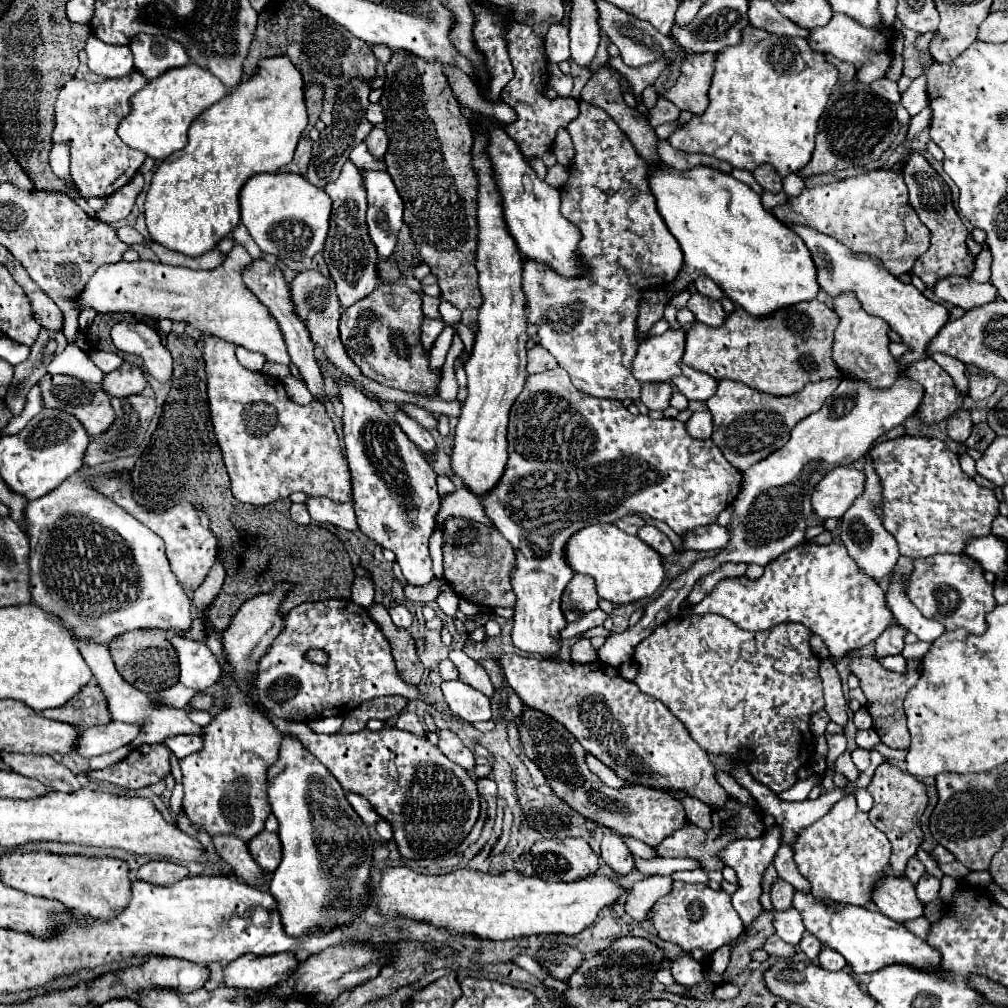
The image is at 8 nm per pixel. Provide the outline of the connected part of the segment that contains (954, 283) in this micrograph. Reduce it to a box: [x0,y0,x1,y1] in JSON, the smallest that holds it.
[934,276,996,310]

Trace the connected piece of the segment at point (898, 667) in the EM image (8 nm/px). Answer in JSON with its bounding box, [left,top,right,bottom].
[878,654,906,674]

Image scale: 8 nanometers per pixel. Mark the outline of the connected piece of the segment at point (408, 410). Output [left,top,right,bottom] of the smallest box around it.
[396,404,438,430]

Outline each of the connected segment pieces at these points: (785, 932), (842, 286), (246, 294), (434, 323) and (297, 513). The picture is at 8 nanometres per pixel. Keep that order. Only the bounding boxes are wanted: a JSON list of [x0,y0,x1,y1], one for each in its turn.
[[774,908,806,946],[788,226,950,370],[78,242,290,364],[422,318,444,350],[292,504,310,524]]

